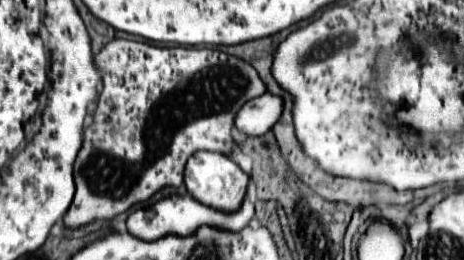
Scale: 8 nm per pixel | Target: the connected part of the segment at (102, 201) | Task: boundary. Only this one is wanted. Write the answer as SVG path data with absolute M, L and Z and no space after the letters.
M117 38L107 42L93 60L101 72L103 90L99 94L93 122L83 132L83 146L73 168L77 190L63 216L65 228L69 230L77 230L95 220L113 220L165 186L179 188L183 184L187 160L199 150L229 156L235 144L231 130L235 126L237 110L247 100L267 92L267 86L249 62L209 48L161 48Z

